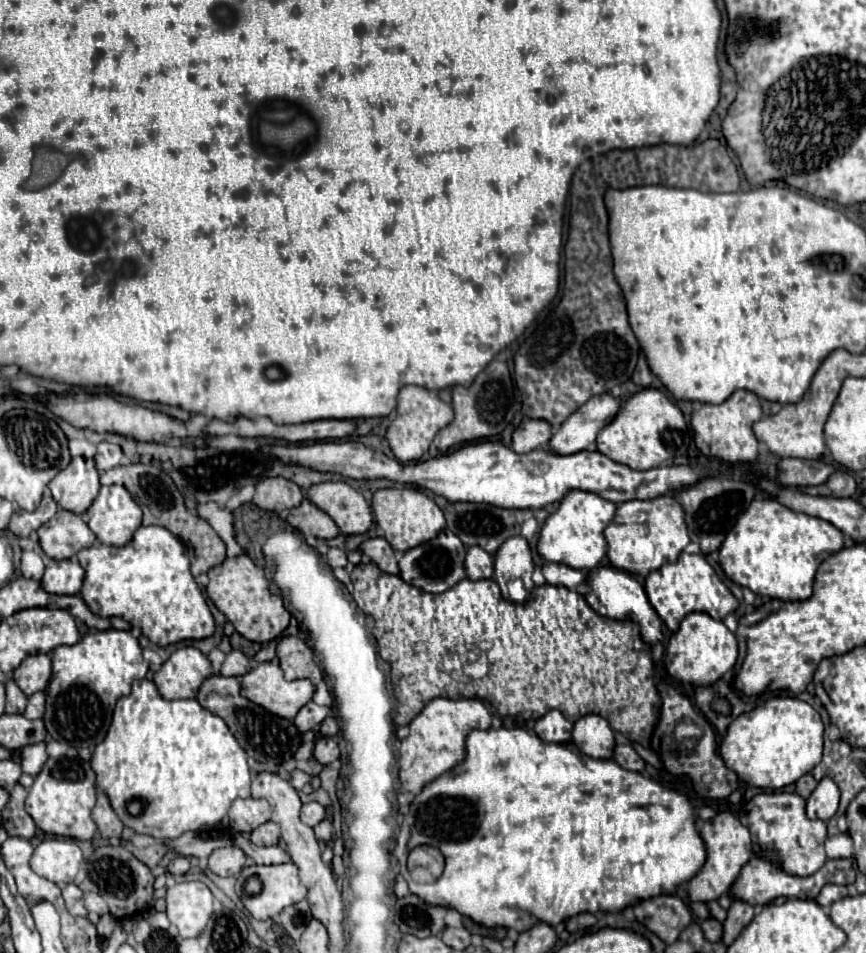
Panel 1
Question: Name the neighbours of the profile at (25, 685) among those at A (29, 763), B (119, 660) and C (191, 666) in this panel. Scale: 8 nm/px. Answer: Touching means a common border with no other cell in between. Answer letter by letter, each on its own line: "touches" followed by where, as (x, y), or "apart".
A: apart
B: touches (51, 672)
C: apart

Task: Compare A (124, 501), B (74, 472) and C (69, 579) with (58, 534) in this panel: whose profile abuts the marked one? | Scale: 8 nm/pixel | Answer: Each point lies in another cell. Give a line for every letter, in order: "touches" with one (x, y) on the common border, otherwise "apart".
A: touches (88, 527)
B: touches (70, 510)
C: touches (62, 559)

